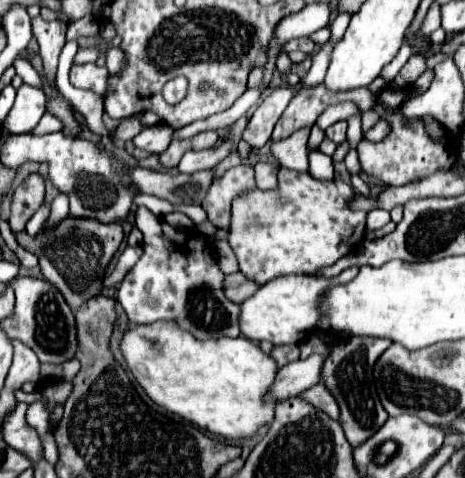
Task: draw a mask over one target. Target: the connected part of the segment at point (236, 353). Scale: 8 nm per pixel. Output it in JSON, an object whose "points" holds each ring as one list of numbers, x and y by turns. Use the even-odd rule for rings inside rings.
{"points":[[155,321,127,329,119,349,129,371,153,403,209,433,253,439,263,425,273,421,275,405,265,403,263,397,275,379,277,367,257,343,245,337,197,339,179,329,175,321]]}

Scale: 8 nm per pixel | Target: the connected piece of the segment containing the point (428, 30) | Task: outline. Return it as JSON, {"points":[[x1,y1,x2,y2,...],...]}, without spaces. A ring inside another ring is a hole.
{"points":[[433,3,431,7,429,7,429,11,427,11,427,17,425,17,425,21,423,21,423,27,421,27,421,33,425,35,425,37,429,37,435,29,439,29,441,27,441,5,439,3]]}

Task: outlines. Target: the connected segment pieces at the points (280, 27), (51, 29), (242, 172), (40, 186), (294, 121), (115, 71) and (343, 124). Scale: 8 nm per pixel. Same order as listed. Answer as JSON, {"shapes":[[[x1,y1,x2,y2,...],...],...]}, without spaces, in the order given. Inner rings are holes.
{"shapes":[[[315,3,315,5,307,5,303,7,299,13,291,13,285,19,281,19,281,23,277,23,273,37,269,41,269,49,267,49,267,63,263,67,263,87,267,87,273,79,273,71,275,71,275,59,281,51,281,47,285,43,289,43,291,39,297,37,307,37,319,29,323,29,329,23,329,3]],[[41,17,33,19,33,35,39,43,39,55,43,59,43,75,49,79,51,85,55,85,57,61,65,45,65,31,67,31,67,25,61,21,47,23]],[[239,165,229,169,223,177,215,177,213,185,207,191,207,197,203,199,201,207,205,209,209,221,219,227,227,229,229,225,229,207,233,197,237,197,241,191,255,187,255,175,253,167]],[[31,173,13,193,11,219,9,219,13,231,25,229,27,219,37,211,43,197,45,197,45,177,39,173]],[[323,83,315,87,301,87,291,99,281,119,277,121,271,139,279,141,289,137,297,129,303,129,307,125,311,127,317,121,317,117,325,111,325,107,341,101,355,101,361,107,361,111,367,111,373,107,375,95,369,91,369,87,359,87,351,91,331,91]],[[110,48,106,56,106,67,111,75,119,75,126,59,124,53,118,48]],[[339,121,339,123,335,123,335,125,331,125,331,127,325,129,325,135,327,135,333,143,337,143,337,145,345,141,345,133,347,133,347,121]]]}

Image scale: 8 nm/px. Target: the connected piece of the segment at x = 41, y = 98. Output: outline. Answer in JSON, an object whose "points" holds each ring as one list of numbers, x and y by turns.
{"points":[[21,85,17,89,15,103,3,123,11,133,29,133,45,113,45,95,41,89,31,85]]}

